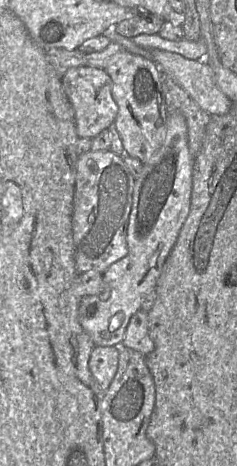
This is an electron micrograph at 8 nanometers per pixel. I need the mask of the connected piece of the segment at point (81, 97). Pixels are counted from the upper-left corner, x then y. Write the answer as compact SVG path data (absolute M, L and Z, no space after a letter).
M78 66L68 69L61 78L64 92L73 108L79 138L93 139L115 121L118 105L112 97L113 82L104 69Z

